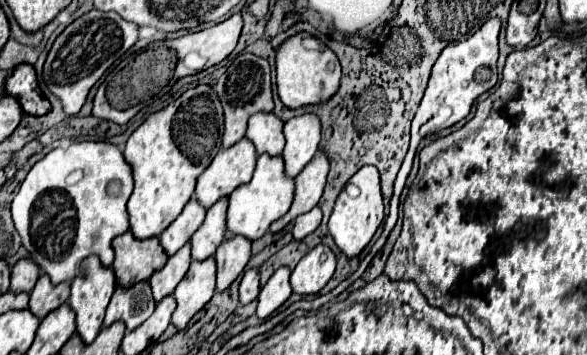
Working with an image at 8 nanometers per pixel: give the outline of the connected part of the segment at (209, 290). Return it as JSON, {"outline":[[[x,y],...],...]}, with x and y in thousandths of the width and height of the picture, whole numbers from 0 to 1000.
{"outline":[[[356,721],[353,732],[329,732],[319,777],[312,794],[298,811],[295,834],[302,845],[302,873],[295,879],[295,913],[308,930],[319,918],[319,907],[329,896],[332,879],[339,879],[363,834],[366,823],[366,766],[370,738],[366,721]]]}

